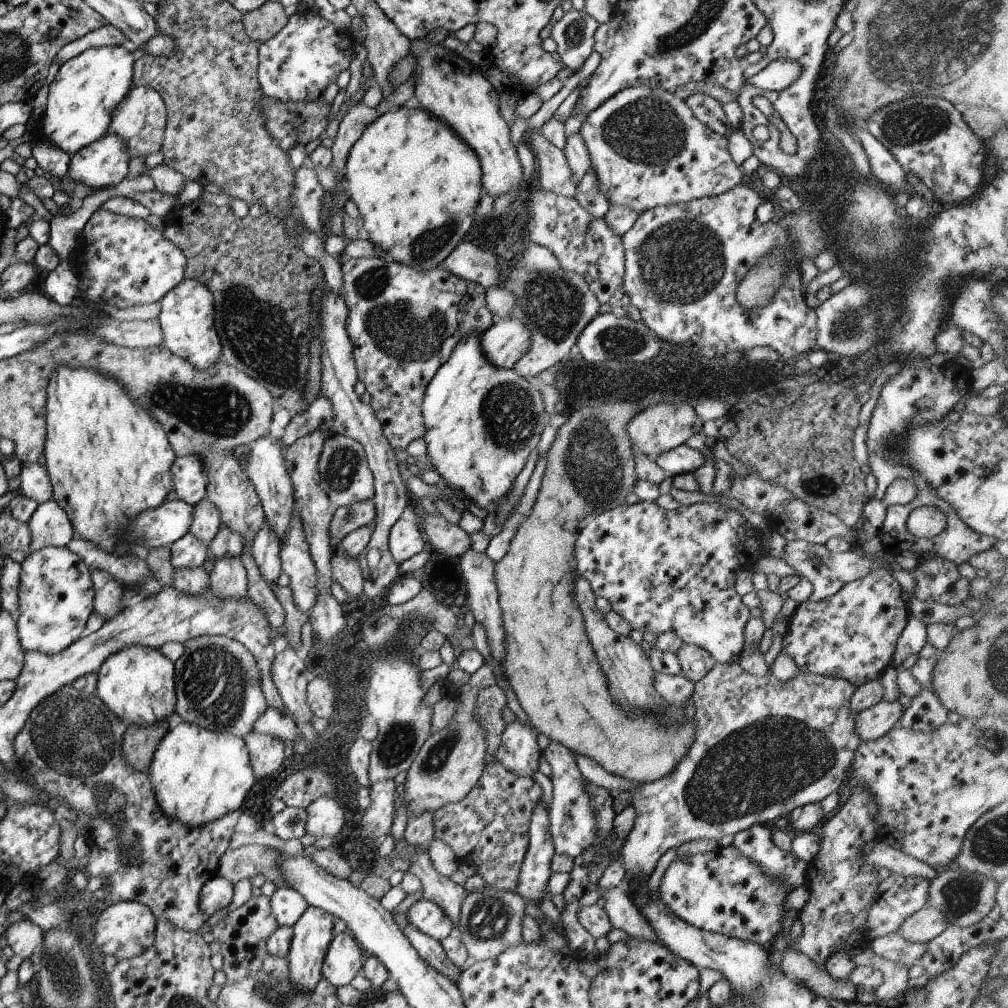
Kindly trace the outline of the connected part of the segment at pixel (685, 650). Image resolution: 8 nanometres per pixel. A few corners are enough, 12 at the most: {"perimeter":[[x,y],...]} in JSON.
{"perimeter":[[682,644],[674,654],[692,683],[716,663],[706,650]]}

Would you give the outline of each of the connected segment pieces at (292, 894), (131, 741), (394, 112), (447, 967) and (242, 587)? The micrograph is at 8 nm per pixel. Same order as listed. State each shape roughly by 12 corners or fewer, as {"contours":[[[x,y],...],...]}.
{"contours":[[[292,888],[268,898],[279,927],[292,927],[308,907]],[[167,719],[150,727],[127,725],[125,764],[147,771],[167,731]],[[423,108],[375,117],[346,196],[387,258],[434,269],[474,223],[480,162]],[[406,922],[402,933],[417,954],[438,973],[457,982],[461,972],[440,941]],[[239,557],[215,560],[208,588],[215,598],[237,601],[248,593]]]}

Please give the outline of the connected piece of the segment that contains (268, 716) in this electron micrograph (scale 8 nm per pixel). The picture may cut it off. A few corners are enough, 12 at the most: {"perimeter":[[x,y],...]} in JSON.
{"perimeter":[[267,707],[251,732],[282,737],[286,756],[297,738],[294,720]]}

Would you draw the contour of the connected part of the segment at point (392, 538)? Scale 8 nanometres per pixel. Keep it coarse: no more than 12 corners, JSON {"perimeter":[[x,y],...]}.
{"perimeter":[[397,519],[388,549],[399,564],[423,550],[416,522]]}

